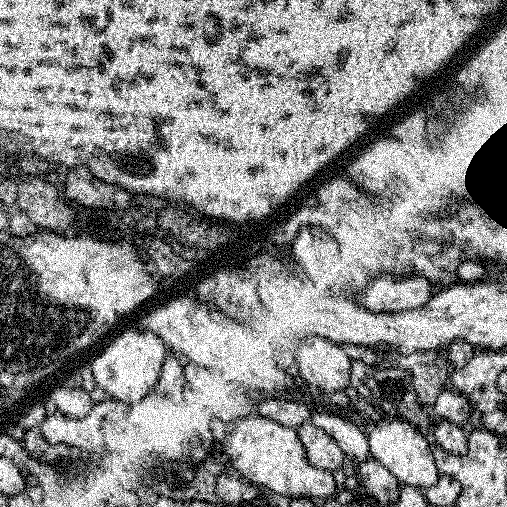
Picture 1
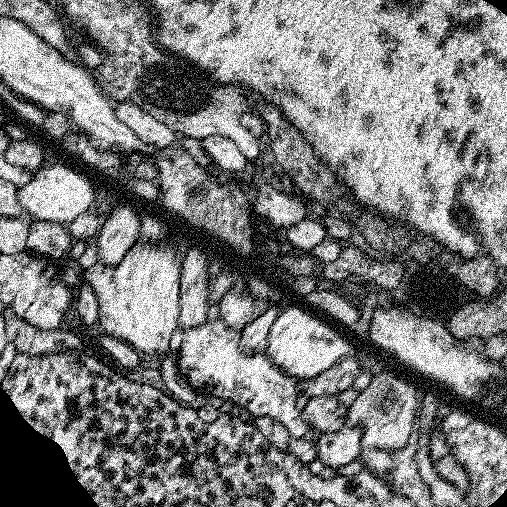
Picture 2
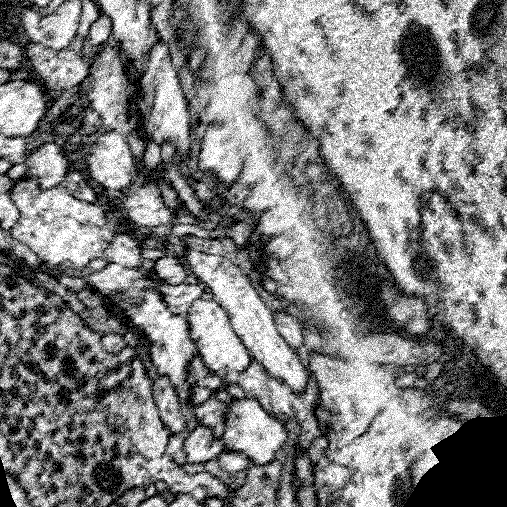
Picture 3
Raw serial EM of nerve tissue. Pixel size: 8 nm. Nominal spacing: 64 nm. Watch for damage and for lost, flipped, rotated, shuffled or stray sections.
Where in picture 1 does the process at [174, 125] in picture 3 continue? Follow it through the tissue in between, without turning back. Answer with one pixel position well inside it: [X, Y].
[393, 293]

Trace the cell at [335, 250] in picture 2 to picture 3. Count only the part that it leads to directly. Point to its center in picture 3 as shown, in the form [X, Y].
[279, 248]

